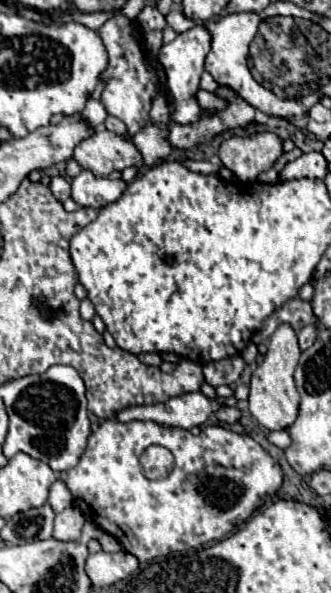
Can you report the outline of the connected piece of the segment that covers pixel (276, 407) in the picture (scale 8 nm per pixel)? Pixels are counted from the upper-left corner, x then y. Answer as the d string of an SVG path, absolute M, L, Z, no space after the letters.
M280 324L276 332L270 336L266 348L268 352L264 354L262 364L252 374L250 398L248 398L250 412L266 430L286 430L296 420L298 404L300 404L300 396L292 378L300 358L296 330L290 324Z

